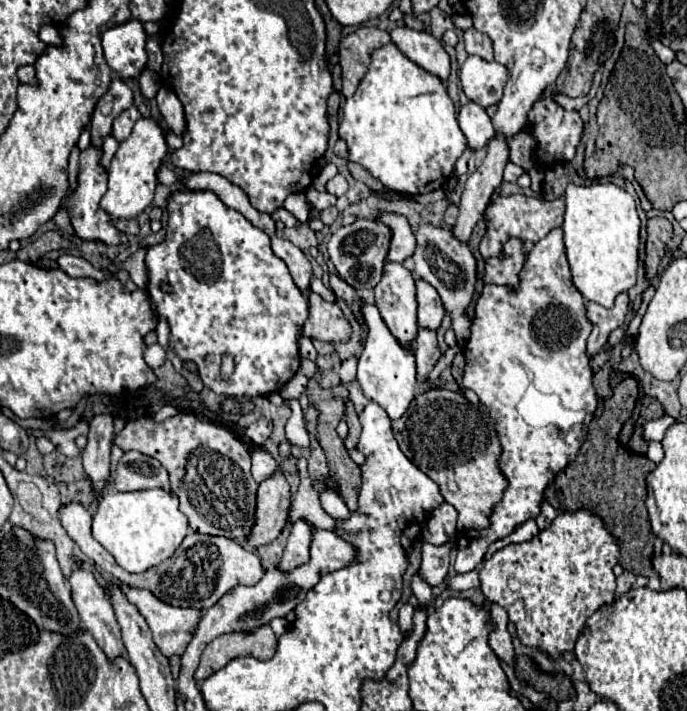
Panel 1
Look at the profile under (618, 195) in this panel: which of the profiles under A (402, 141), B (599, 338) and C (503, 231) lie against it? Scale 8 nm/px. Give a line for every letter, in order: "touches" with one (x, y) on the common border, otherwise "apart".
A: apart
B: touches (603, 305)
C: touches (564, 211)

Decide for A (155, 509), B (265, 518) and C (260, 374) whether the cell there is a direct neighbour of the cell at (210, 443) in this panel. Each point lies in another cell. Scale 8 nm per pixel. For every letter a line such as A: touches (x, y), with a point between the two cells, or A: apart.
A: touches (180, 509)
B: touches (254, 514)
C: apart

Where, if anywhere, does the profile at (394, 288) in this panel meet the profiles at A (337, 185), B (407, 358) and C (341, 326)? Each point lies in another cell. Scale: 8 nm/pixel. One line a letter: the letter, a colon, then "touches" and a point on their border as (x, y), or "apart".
A: apart
B: touches (389, 329)
C: apart

